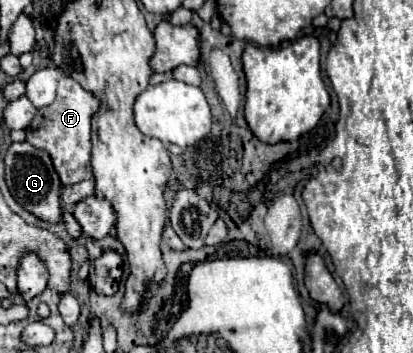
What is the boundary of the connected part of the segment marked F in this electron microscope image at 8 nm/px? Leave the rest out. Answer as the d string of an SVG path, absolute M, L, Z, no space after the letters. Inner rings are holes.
M62 74L58 82L56 100L50 104L50 108L40 108L32 124L26 128L26 142L50 154L62 186L72 186L82 180L94 178L90 168L90 148L92 148L90 136L92 136L92 116L98 112L98 108L100 100L92 92L84 90L74 78Z

